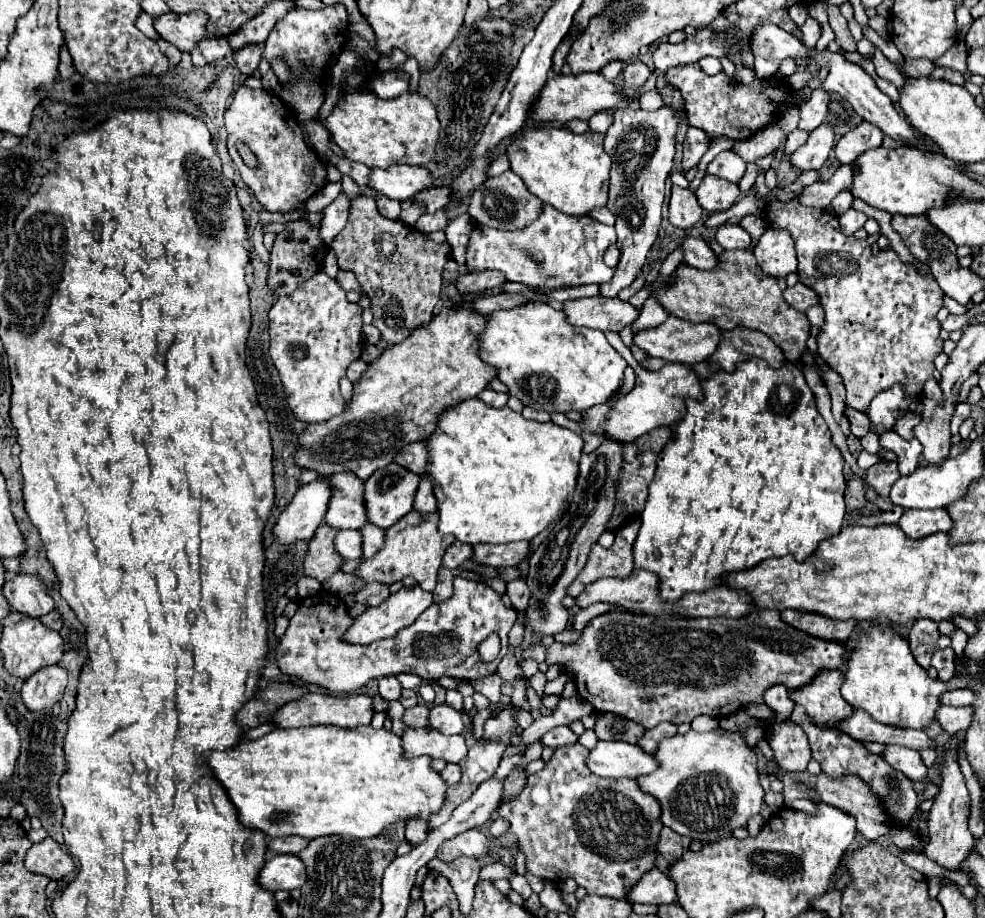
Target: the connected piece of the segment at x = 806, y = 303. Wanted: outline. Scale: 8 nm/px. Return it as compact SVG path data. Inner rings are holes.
M796 283L794 287L788 287L784 291L784 301L794 307L794 309L800 309L800 311L806 311L808 307L812 305L820 305L820 297L816 291L812 291L810 287L806 287L804 283Z

